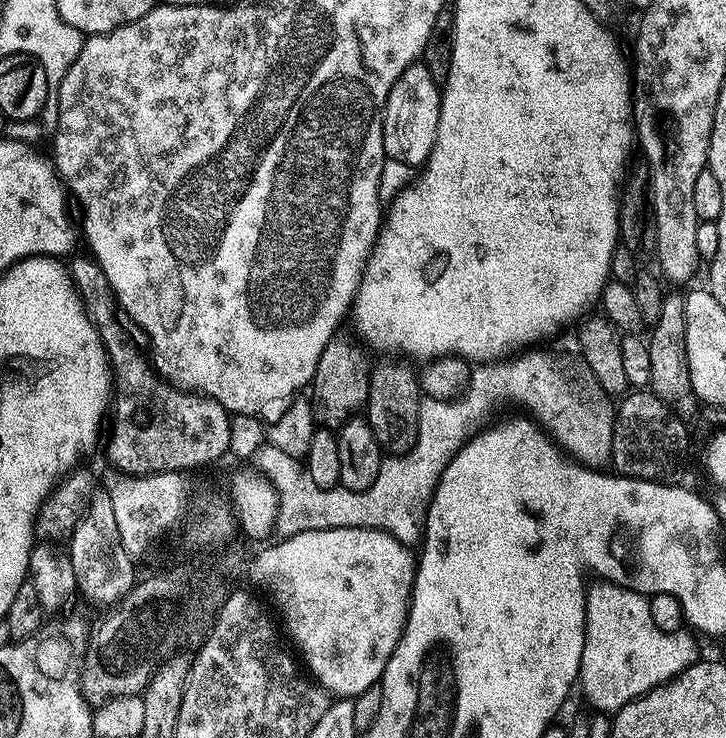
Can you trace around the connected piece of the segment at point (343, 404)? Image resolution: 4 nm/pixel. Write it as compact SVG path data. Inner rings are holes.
M337 334L330 338L330 342L326 342L326 350L322 350L318 358L318 370L314 370L310 396L314 401L315 415L325 425L343 424L353 414L359 413L368 403L373 365L368 364L368 356L364 353L365 345L361 344L352 336Z

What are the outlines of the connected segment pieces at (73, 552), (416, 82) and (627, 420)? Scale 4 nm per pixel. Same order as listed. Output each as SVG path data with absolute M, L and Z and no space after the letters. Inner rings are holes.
M100 486L93 491L92 495L88 497L88 507L85 508L83 515L77 522L76 527L70 532L70 539L72 538L72 544L67 545L68 553L70 558L74 562L74 578L76 579L79 591L81 593L85 592L86 595L90 596L92 599L97 600L100 604L108 604L107 606L115 605L117 602L124 599L124 595L132 588L132 585L137 583L138 575L136 576L135 568L132 566L134 564L134 558L129 555L126 550L126 546L122 546L122 534L118 534L118 522L114 519L114 502L110 502L110 494L108 493L107 487Z
M422 62L412 64L394 82L390 94L386 98L384 107L384 155L390 159L411 166L427 165L428 155L434 150L436 139L440 137L440 98L442 95L441 85L430 74L430 70Z
M648 390L629 391L627 395L625 395L623 399L619 401L619 404L618 407L615 409L614 419L612 421L612 458L610 461L611 467L616 467L617 470L615 469L615 471L619 473L621 477L630 480L654 480L657 482L664 482L667 481L669 478L672 478L672 475L674 475L676 472L676 467L678 467L679 464L683 462L684 455L686 455L688 452L688 428L686 425L684 425L687 423L685 423L685 421L681 419L681 417L677 416L671 408L666 407L666 405L663 404L657 396L653 396L651 391Z

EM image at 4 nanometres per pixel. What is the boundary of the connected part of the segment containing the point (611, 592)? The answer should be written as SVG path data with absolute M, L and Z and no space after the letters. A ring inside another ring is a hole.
M602 582L598 586L587 589L588 609L586 610L586 622L584 623L584 649L582 650L582 662L580 663L580 679L578 681L579 691L584 691L584 696L597 709L600 714L615 714L622 710L622 706L626 706L632 700L637 700L640 696L644 696L650 690L654 690L658 686L667 684L668 681L676 679L682 675L691 664L695 664L698 659L696 653L696 644L691 640L693 637L687 631L679 632L663 632L658 630L658 626L654 626L654 618L650 618L650 599L642 592L635 592L629 588L619 588L616 584Z

